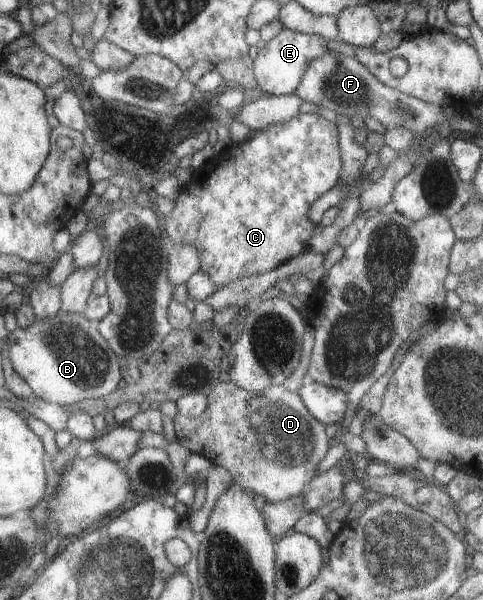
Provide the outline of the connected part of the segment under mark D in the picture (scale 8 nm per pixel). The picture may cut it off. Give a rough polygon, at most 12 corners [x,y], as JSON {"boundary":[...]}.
{"boundary":[[220,382],[177,441],[279,502],[331,451],[283,384]]}

